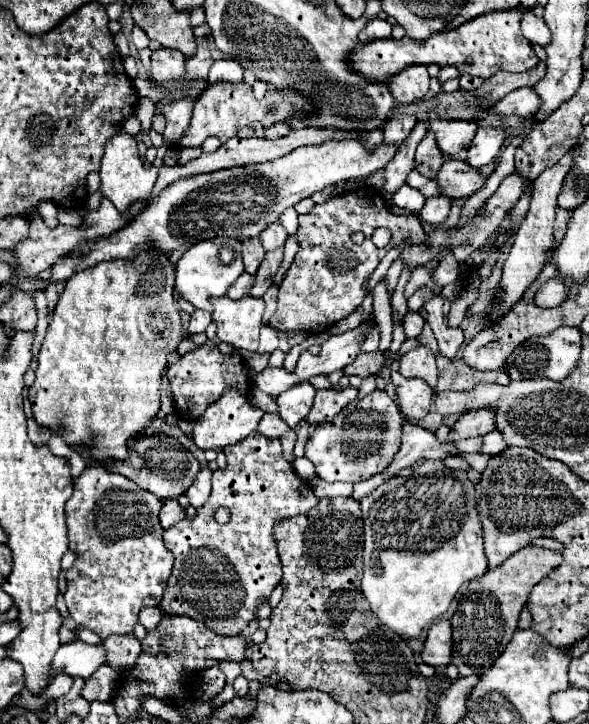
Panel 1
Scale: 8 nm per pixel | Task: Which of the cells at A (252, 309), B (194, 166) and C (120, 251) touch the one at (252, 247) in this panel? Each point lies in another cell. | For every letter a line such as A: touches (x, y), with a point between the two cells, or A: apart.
A: apart
B: apart
C: touches (249, 236)

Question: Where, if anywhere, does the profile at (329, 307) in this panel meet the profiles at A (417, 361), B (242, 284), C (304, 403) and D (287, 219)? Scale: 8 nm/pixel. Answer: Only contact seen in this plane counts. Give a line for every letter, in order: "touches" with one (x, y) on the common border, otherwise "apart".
A: apart
B: apart
C: apart
D: touches (297, 224)

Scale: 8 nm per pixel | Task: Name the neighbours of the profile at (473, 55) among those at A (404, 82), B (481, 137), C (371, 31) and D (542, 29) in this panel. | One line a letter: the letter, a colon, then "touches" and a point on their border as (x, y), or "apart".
A: touches (405, 68)
B: apart
C: touches (375, 40)
D: touches (522, 33)

